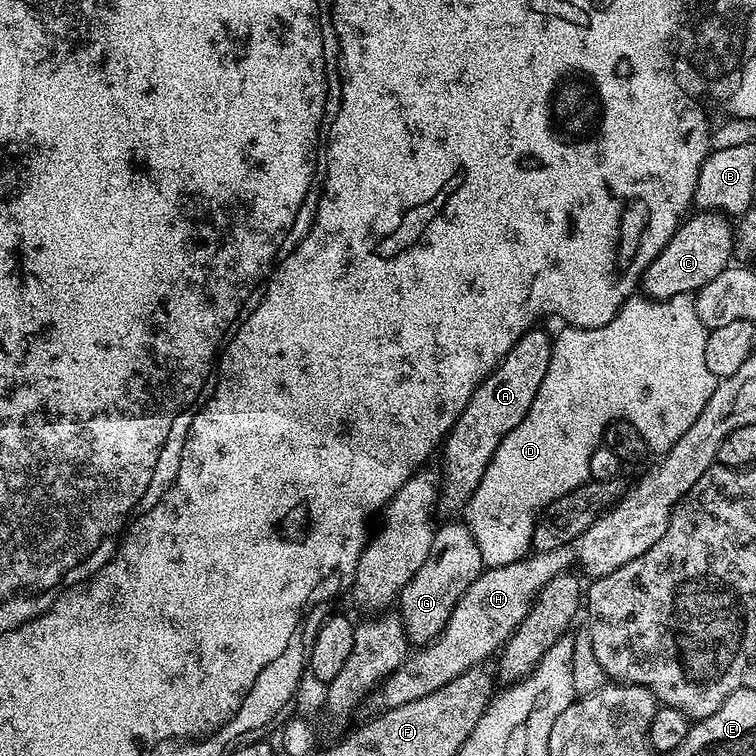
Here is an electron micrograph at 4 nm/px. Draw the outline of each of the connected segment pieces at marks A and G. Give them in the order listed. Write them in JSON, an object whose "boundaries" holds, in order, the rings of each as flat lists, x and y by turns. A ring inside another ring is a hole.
{"boundaries":[[[540,326,523,332,502,362,476,387,470,402,466,402,466,410,462,410,442,445,444,476,442,472,438,504,443,511,444,508,448,512,459,508,461,511,467,505,474,490,478,490,478,482,482,482,482,474,486,474,486,466,490,466,502,438,526,418,526,410,530,410,530,402,534,402,534,394,538,394,538,386,542,386,542,378,546,378,546,370,550,370,552,342,553,337,547,336]],[[467,523,439,525,432,539,430,554,426,562,422,562,422,570,418,570,414,578,410,578,398,597,398,615,404,624,409,645,431,644,446,626,458,598,466,594,466,590,483,571,485,566,482,554,478,554,478,542,474,542]]]}

